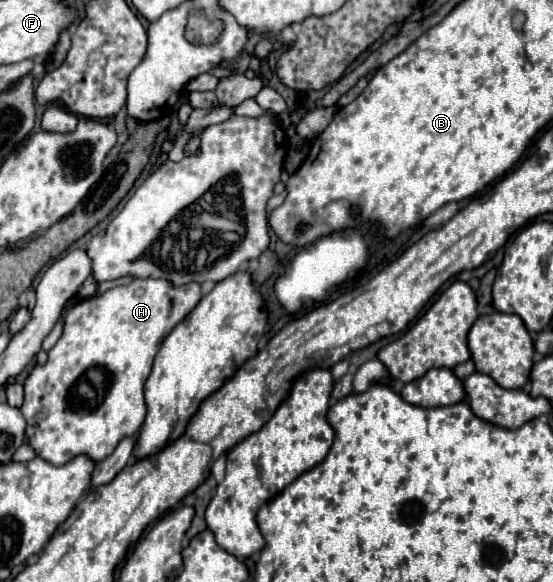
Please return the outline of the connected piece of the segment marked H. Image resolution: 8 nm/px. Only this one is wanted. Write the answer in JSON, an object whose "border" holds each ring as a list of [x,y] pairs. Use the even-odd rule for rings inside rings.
{"border":[[[135,279],[129,285],[113,287],[113,289],[105,291],[99,297],[89,297],[89,299],[83,299],[83,301],[75,303],[67,313],[63,335],[59,337],[55,347],[49,351],[49,361],[43,367],[35,365],[35,371],[25,381],[25,403],[21,407],[21,413],[23,413],[25,421],[27,421],[27,437],[29,437],[31,447],[35,449],[35,453],[41,459],[45,459],[45,461],[49,461],[53,465],[65,465],[67,461],[71,461],[77,455],[87,455],[89,459],[99,463],[99,461],[103,461],[105,457],[109,457],[113,453],[113,449],[117,447],[117,443],[121,439],[137,435],[141,425],[143,425],[143,421],[145,421],[145,413],[147,413],[145,399],[143,399],[143,389],[145,389],[145,381],[147,381],[147,377],[151,373],[155,353],[159,351],[159,343],[171,333],[171,329],[179,321],[183,321],[189,315],[189,311],[199,303],[199,299],[201,299],[201,287],[197,283],[189,283],[189,285],[183,285],[183,287],[173,287],[169,281],[161,281],[161,279]]]}

